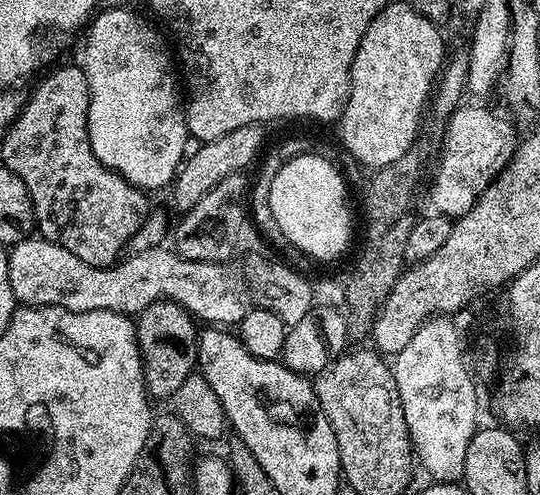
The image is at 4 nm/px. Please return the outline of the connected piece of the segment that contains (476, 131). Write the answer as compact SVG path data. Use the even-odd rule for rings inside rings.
M460 106L446 120L446 132L440 162L430 186L431 206L437 213L459 218L475 206L480 195L505 170L520 144L510 126L486 120L486 112L478 106Z

